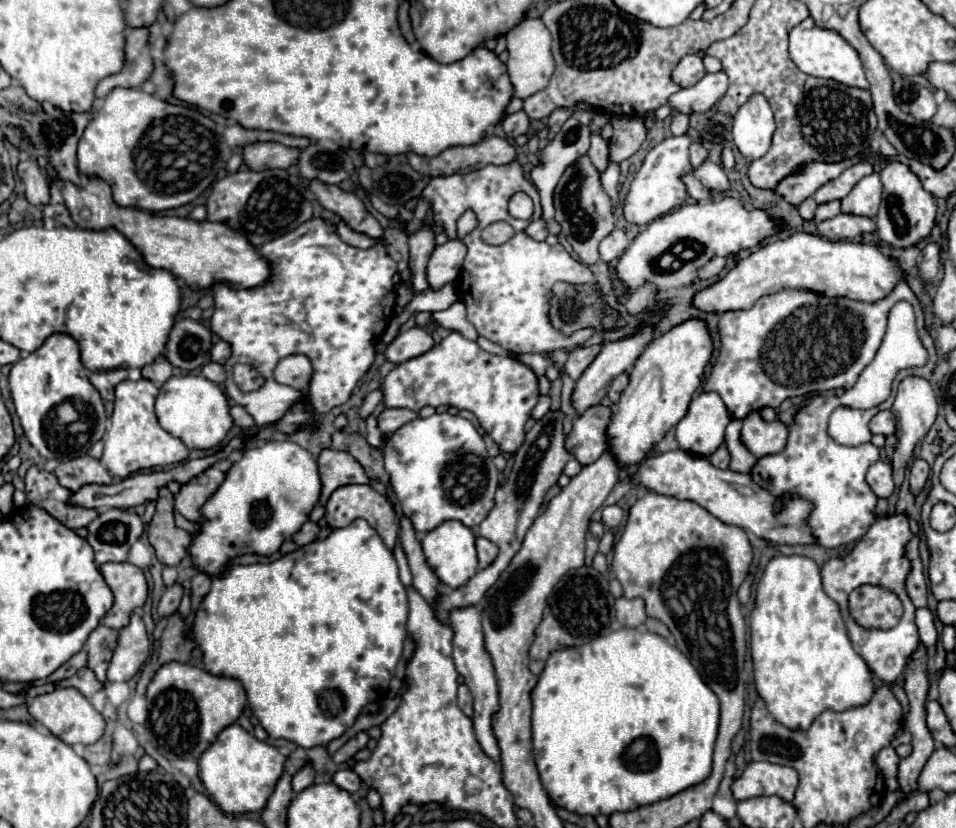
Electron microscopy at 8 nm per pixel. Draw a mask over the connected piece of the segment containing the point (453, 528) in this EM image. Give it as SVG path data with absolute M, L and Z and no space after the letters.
M446 521L446 523L442 523L436 529L426 533L426 537L422 539L424 557L426 557L426 563L436 573L436 577L440 579L442 585L446 585L450 589L458 589L464 583L468 583L468 579L476 573L478 559L476 559L474 541L476 541L474 531L464 527L460 521Z

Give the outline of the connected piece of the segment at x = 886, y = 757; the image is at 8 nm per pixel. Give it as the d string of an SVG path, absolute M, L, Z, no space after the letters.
M884 747L884 749L878 751L876 757L874 757L874 763L876 763L876 767L884 773L890 791L894 791L894 789L898 787L898 783L896 783L896 763L898 763L898 761L900 761L900 757L896 755L894 747Z

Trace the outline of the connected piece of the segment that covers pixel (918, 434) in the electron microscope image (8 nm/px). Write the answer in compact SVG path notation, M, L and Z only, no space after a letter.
M906 377L900 381L898 385L898 393L896 393L896 399L894 399L894 405L892 405L892 413L896 417L896 445L894 445L894 457L892 457L892 467L894 467L894 481L896 481L896 491L888 497L888 503L890 503L890 511L888 513L894 513L894 503L898 499L898 487L904 479L904 473L906 473L906 467L912 459L912 451L916 447L916 443L930 431L932 423L936 421L936 413L938 413L938 401L936 401L936 395L930 387L930 383L926 379L920 379L920 377Z

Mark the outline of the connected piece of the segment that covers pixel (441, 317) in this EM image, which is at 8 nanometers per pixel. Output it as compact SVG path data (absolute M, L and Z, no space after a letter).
M456 301L456 303L450 305L448 309L434 313L434 319L436 319L442 327L446 327L446 329L450 329L450 331L458 331L458 333L462 333L466 339L476 341L476 329L472 327L472 323L468 323L466 307L464 307L462 301Z

